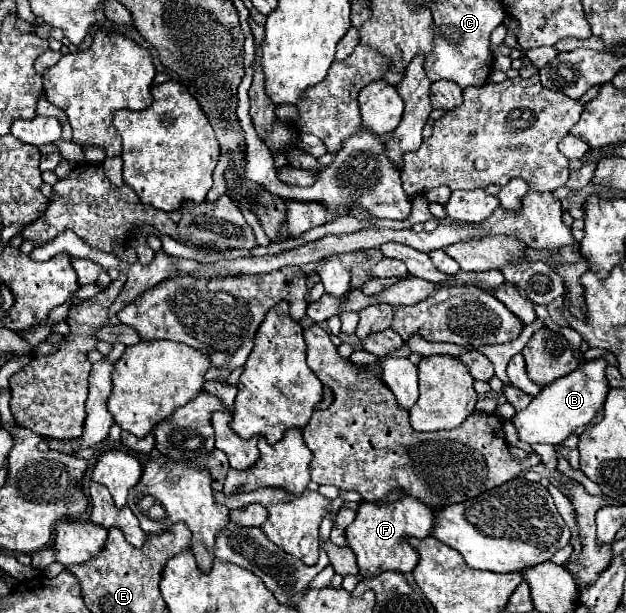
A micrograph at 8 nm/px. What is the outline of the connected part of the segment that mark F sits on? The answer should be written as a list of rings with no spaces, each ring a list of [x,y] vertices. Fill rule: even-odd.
[[[395,490],[393,496],[389,496],[385,502],[361,502],[357,508],[357,518],[345,530],[349,548],[355,552],[357,564],[361,568],[359,578],[371,578],[387,570],[403,574],[411,572],[417,566],[419,554],[411,544],[407,544],[407,538],[419,534],[421,538],[429,536],[433,520],[433,508],[425,506],[421,500],[409,498],[409,494],[401,494],[401,490]]]

